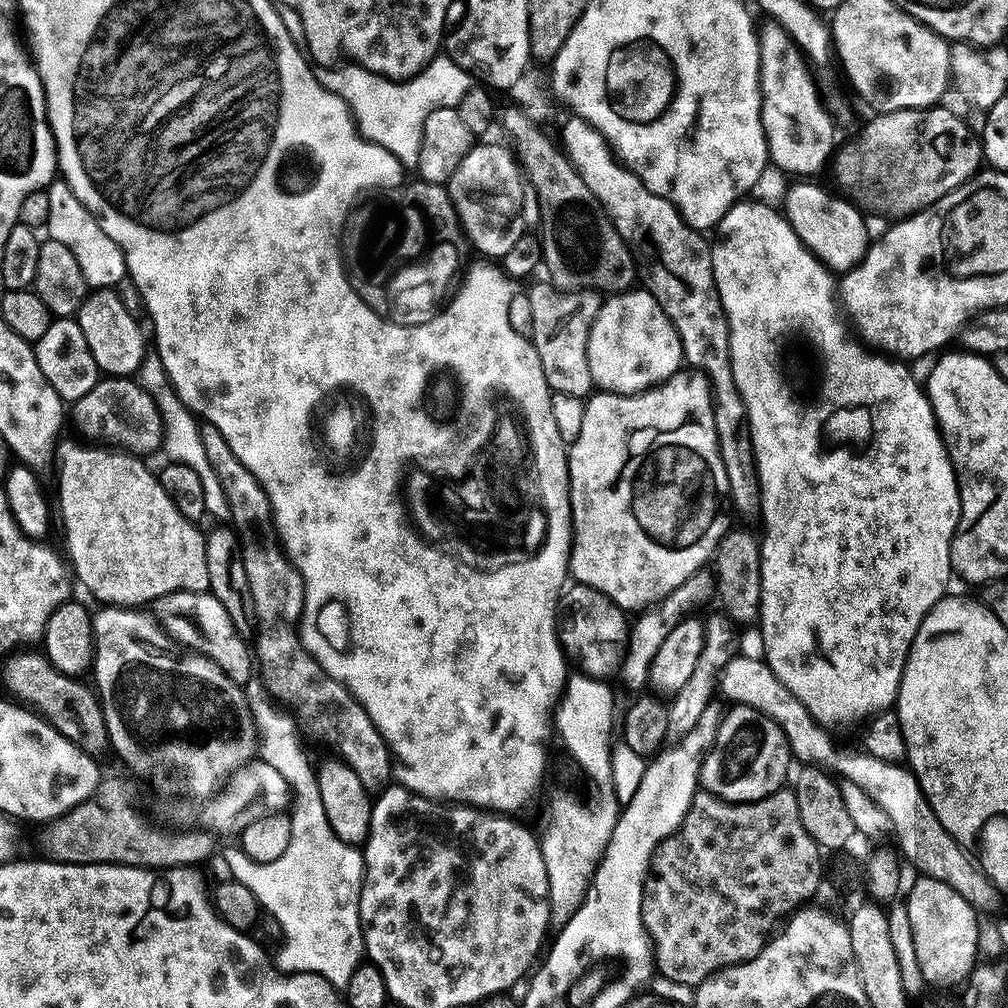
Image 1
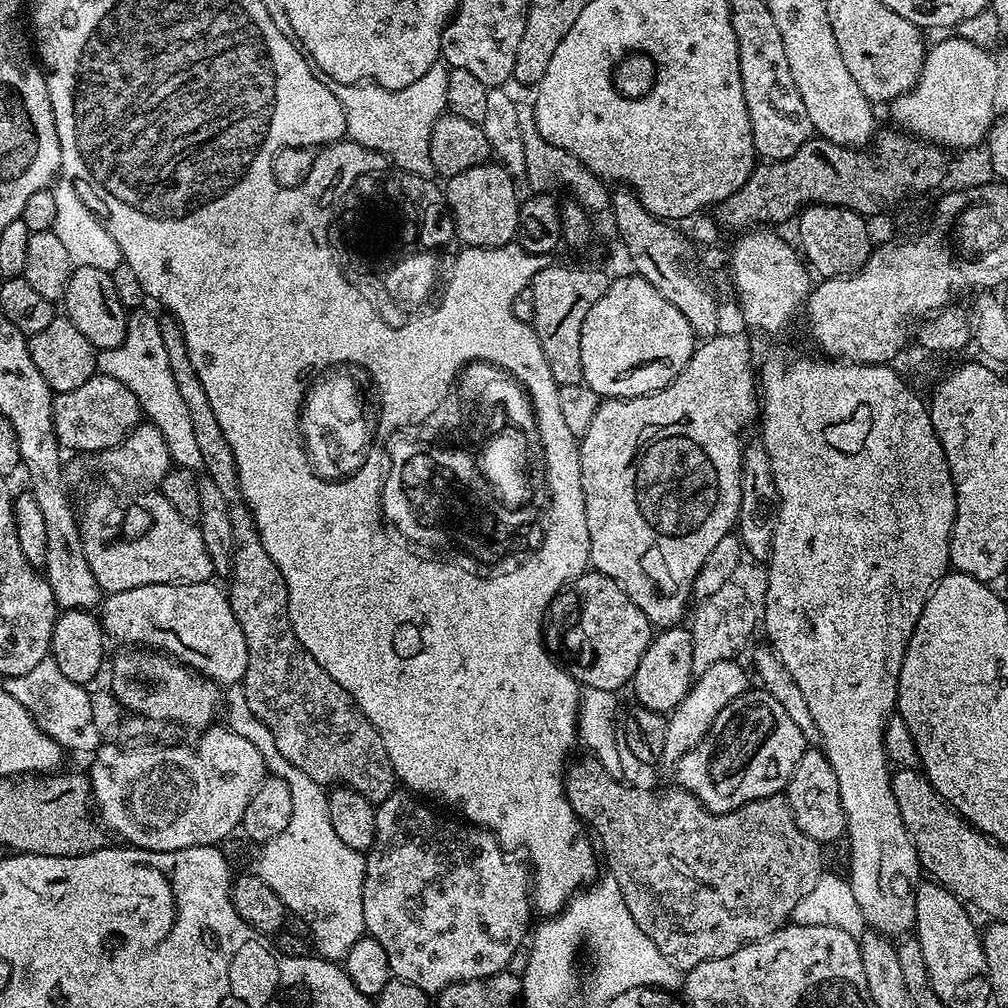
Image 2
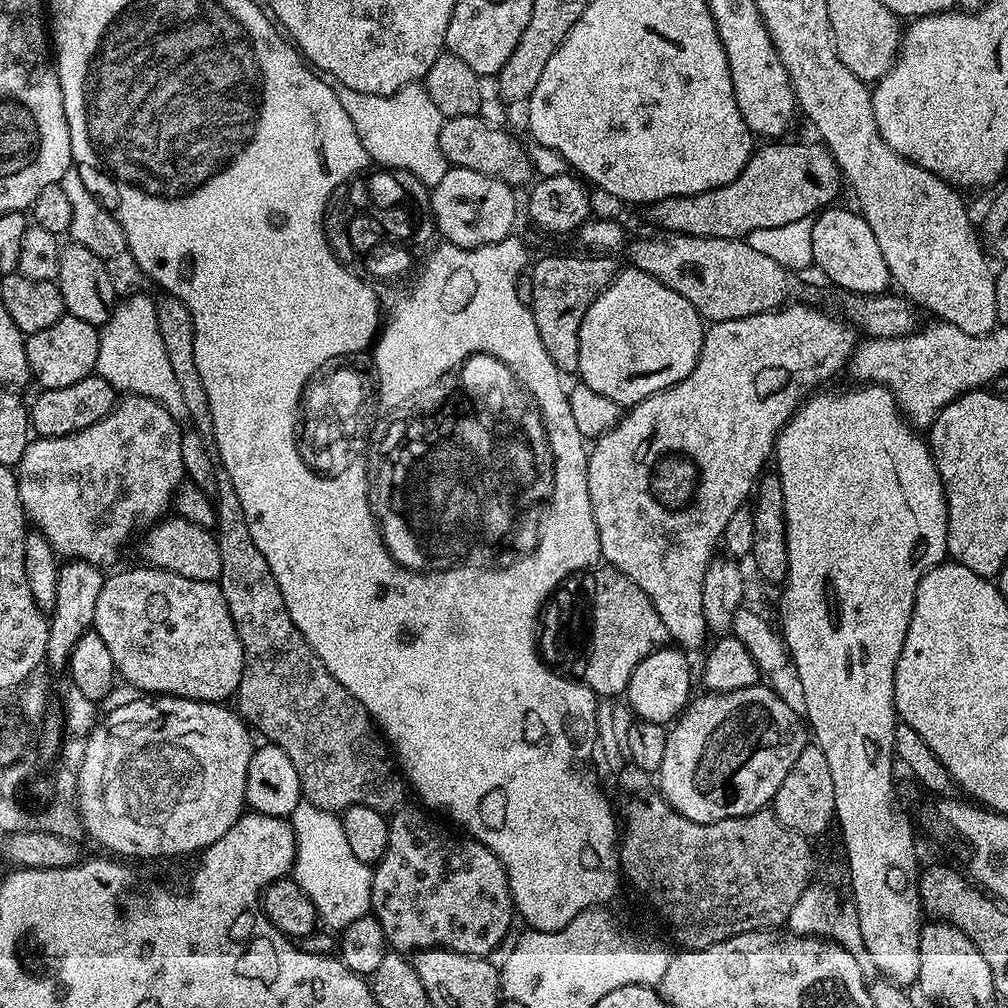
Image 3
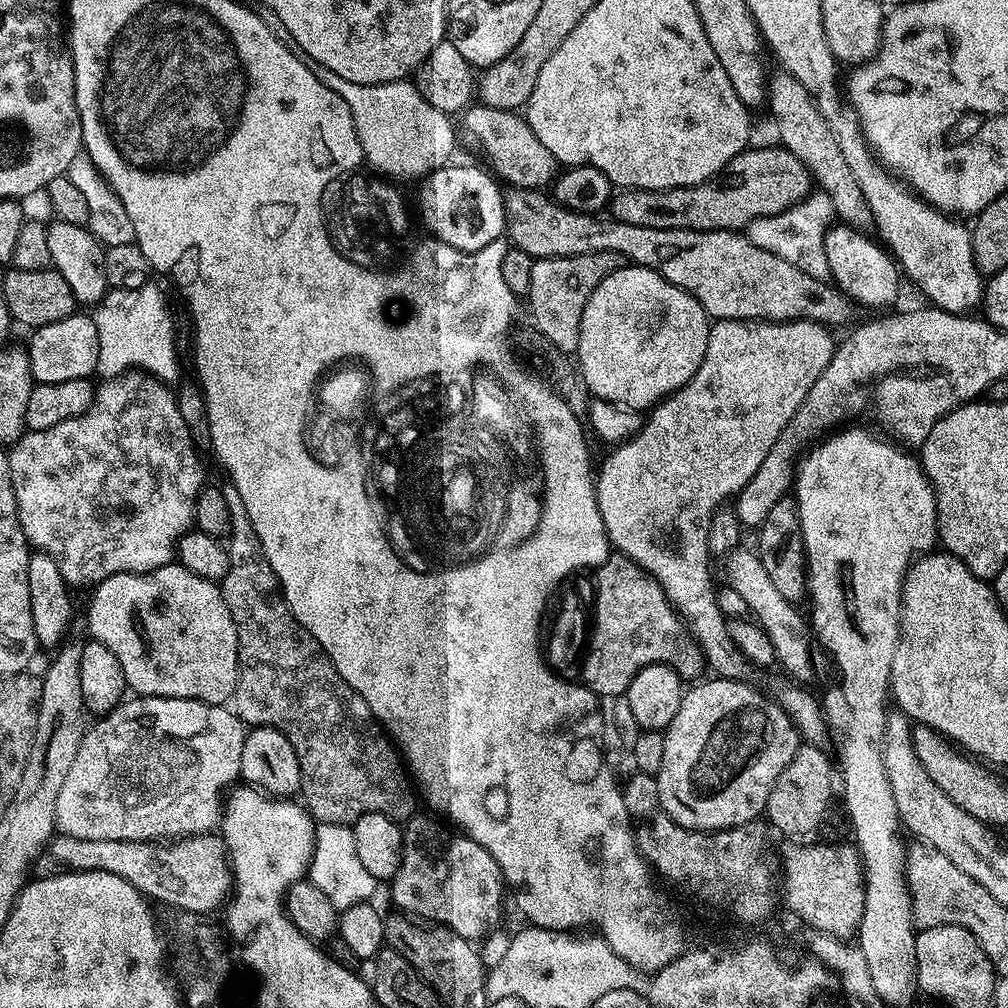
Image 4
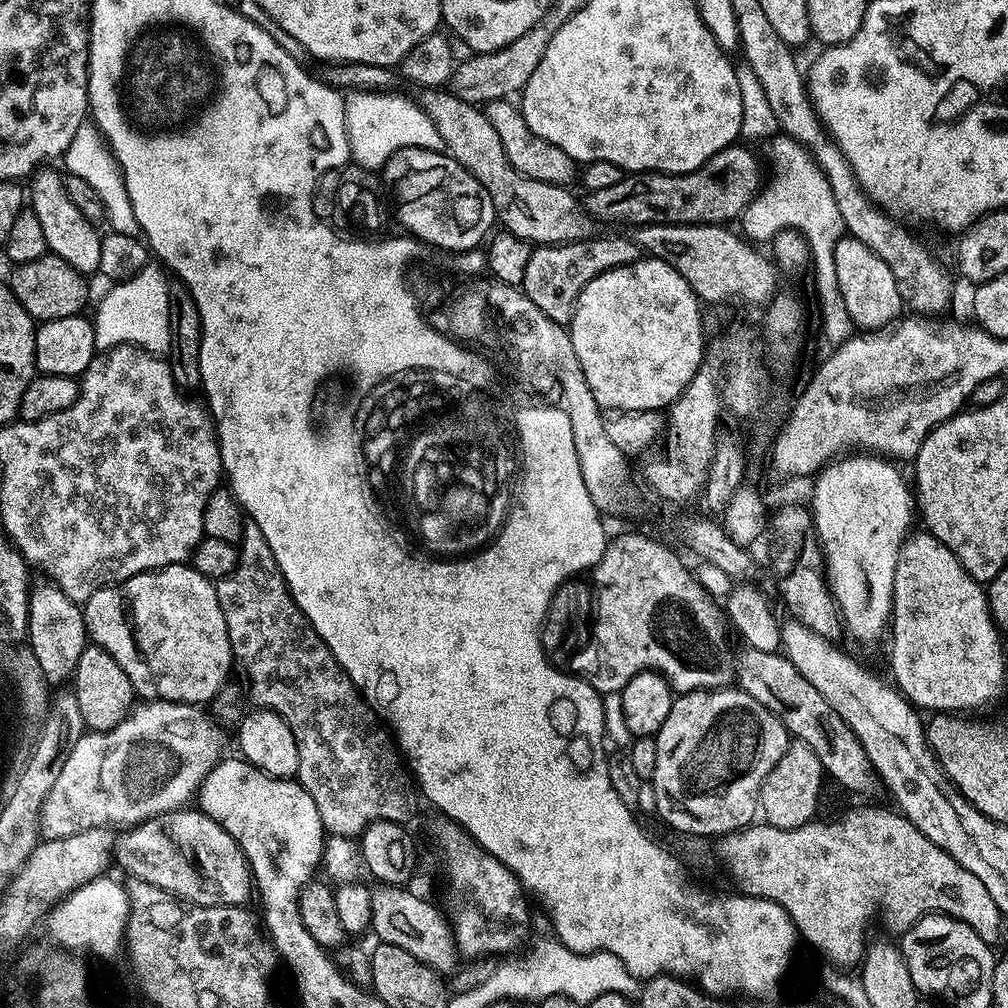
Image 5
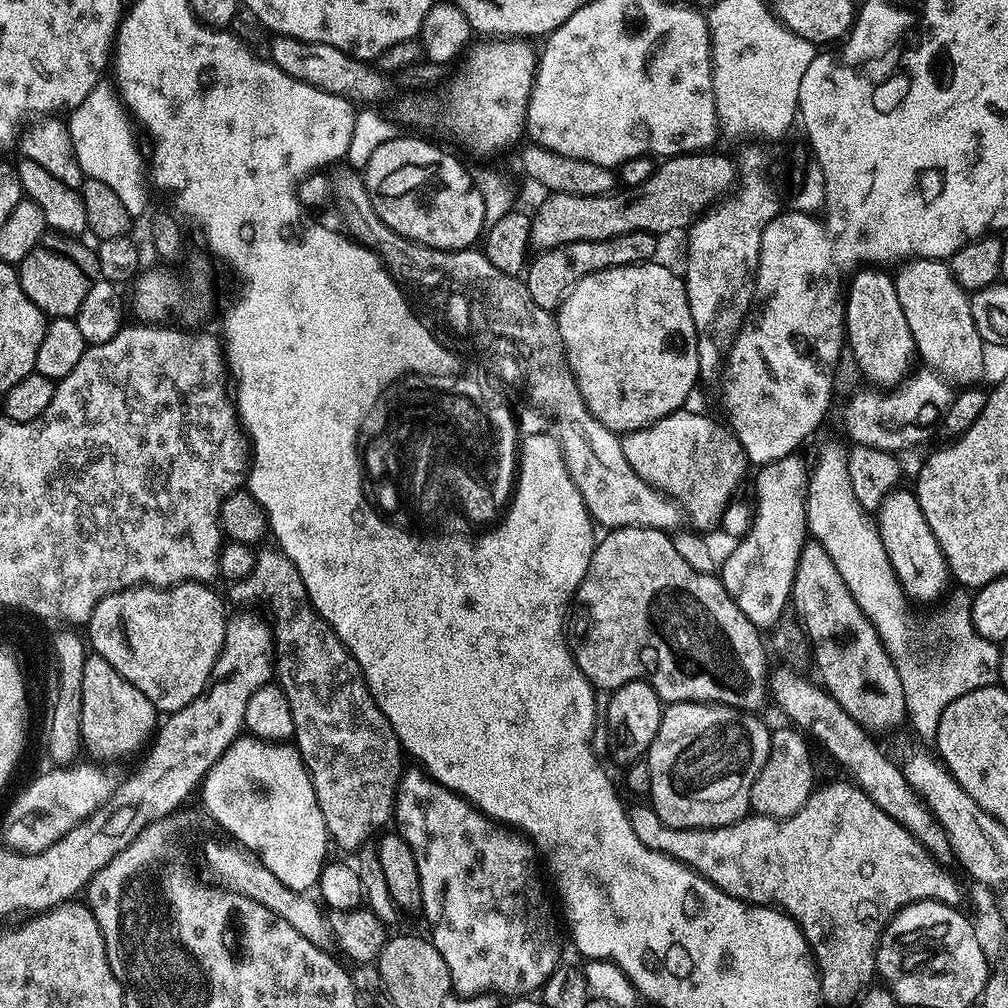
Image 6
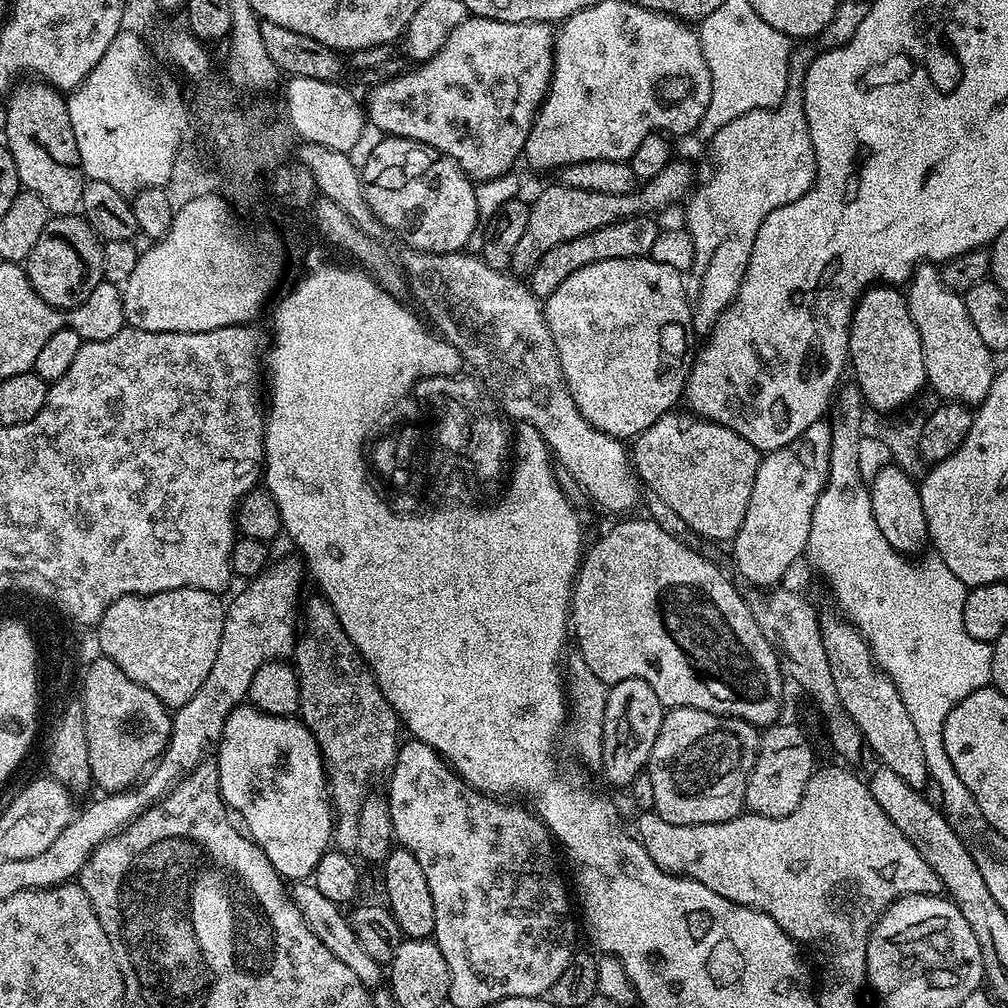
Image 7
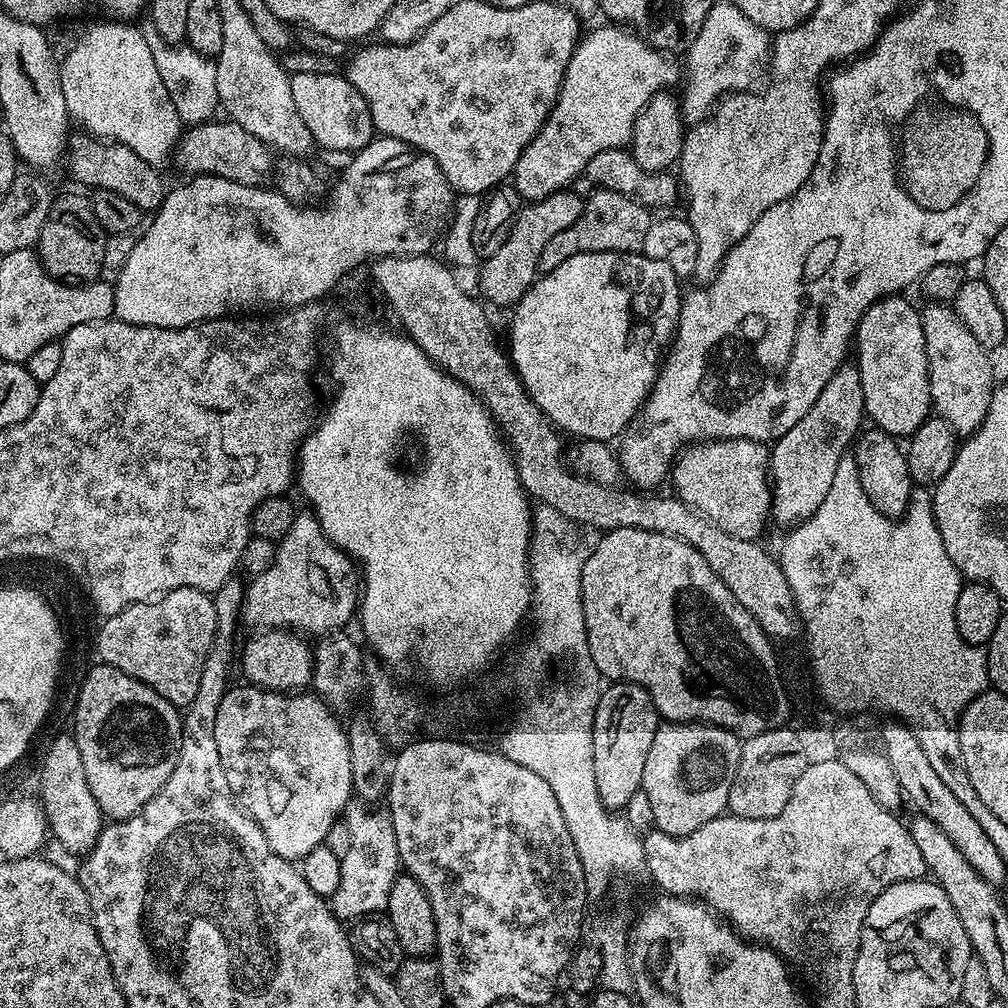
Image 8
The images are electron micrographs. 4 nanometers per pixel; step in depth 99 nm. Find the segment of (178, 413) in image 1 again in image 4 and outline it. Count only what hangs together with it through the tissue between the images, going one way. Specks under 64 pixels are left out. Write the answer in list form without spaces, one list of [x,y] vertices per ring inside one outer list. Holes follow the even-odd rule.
[[[147,282],[137,289],[113,287],[94,308],[98,326],[98,366],[101,377],[118,376],[128,369],[138,369],[172,386],[181,379],[176,361],[176,336],[172,333],[172,316],[158,285]]]

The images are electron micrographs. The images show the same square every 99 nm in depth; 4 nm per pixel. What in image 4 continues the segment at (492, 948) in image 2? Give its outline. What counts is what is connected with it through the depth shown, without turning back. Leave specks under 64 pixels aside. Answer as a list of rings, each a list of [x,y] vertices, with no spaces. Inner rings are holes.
[[[420,815],[409,816],[403,825],[404,849],[400,852],[400,869],[390,881],[392,900],[400,907],[397,909],[401,913],[411,914],[421,921],[448,928],[467,940],[479,941],[479,936],[486,935],[500,920],[500,903],[504,900],[504,892],[506,893],[504,875],[482,846],[478,846],[463,834],[447,832],[439,824],[441,823],[439,819],[431,815],[428,815],[429,817]]]

